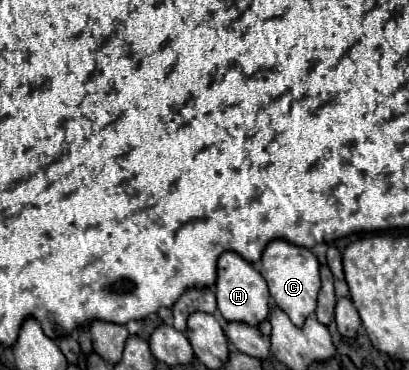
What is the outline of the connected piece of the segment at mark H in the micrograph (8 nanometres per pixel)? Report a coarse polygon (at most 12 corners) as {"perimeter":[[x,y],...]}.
{"perimeter":[[241,255],[219,257],[215,295],[229,323],[271,313],[265,279]]}

